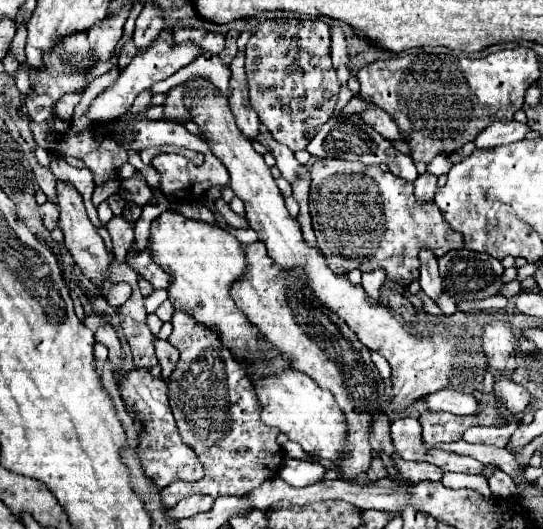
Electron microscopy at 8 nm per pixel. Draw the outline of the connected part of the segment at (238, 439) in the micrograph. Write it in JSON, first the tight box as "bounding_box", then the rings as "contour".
{"bounding_box":[160,311,284,509],"contour":[[[176,311],[172,317],[174,331],[170,343],[180,351],[180,361],[168,379],[170,407],[180,429],[182,441],[196,453],[204,465],[204,479],[196,483],[174,481],[160,497],[162,507],[170,509],[190,495],[250,495],[266,479],[278,477],[284,451],[276,443],[280,429],[260,421],[260,403],[238,357],[222,345],[216,331],[200,325],[192,315]]]}

